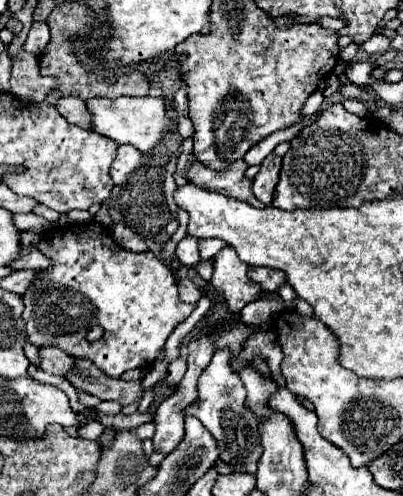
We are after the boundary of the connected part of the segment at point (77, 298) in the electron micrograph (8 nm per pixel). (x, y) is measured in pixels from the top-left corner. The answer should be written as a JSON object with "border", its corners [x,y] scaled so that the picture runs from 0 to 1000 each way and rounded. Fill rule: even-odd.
{"border":[[[236,448],[201,452],[201,456],[166,456],[166,460],[122,464],[122,468],[117,468],[117,484],[102,484],[92,500],[127,524],[127,532],[122,532],[112,544],[87,544],[87,569],[82,569],[82,573],[67,581],[67,589],[57,593],[57,617],[62,617],[62,625],[57,625],[57,637],[52,637],[52,641],[57,641],[57,649],[62,649],[67,685],[72,685],[77,694],[87,694],[87,698],[107,698],[107,694],[146,698],[146,702],[156,702],[171,718],[226,722],[226,726],[236,730],[236,738],[246,738],[246,742],[251,742],[261,754],[270,754],[275,762],[295,762],[305,750],[315,750],[315,746],[325,746],[325,742],[350,742],[350,738],[375,734],[375,730],[390,722],[390,714],[400,710],[400,702],[404,702],[404,694],[414,690],[419,673],[424,673],[424,669],[479,629],[479,621],[484,621],[484,617],[459,613],[459,609],[444,605],[444,589],[439,589],[434,560],[429,560],[429,552],[419,548],[419,540],[404,536],[404,528],[395,528],[370,504],[335,512],[335,508],[325,508],[325,504],[295,500],[295,496],[280,488],[280,480],[270,476],[270,468],[266,468],[261,460],[251,460],[246,452],[236,452]],[[231,657],[256,657],[261,673],[256,673],[251,685],[236,685],[236,690],[226,694],[226,690],[211,685],[211,677],[216,677],[216,669],[221,669]]]}

